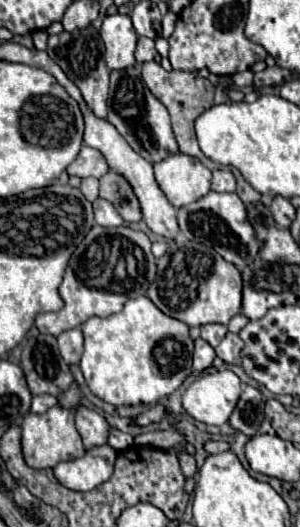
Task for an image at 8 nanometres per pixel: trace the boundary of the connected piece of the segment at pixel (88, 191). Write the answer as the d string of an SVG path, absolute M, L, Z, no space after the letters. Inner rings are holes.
M84 178L80 190L82 190L82 194L84 194L90 202L94 202L94 200L98 198L98 180L96 180L96 178Z

